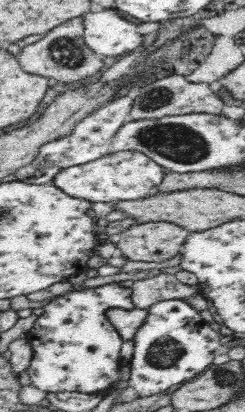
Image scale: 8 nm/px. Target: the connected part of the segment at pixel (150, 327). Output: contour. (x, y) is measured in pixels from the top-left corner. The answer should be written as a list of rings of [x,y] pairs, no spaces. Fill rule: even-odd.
[[[173,298],[173,300],[163,300],[147,309],[147,316],[143,324],[133,335],[133,354],[129,361],[130,379],[128,384],[133,386],[138,392],[138,396],[151,396],[165,392],[171,386],[185,384],[212,364],[213,358],[227,352],[221,343],[221,332],[211,329],[209,323],[205,323],[201,314],[185,299]]]

